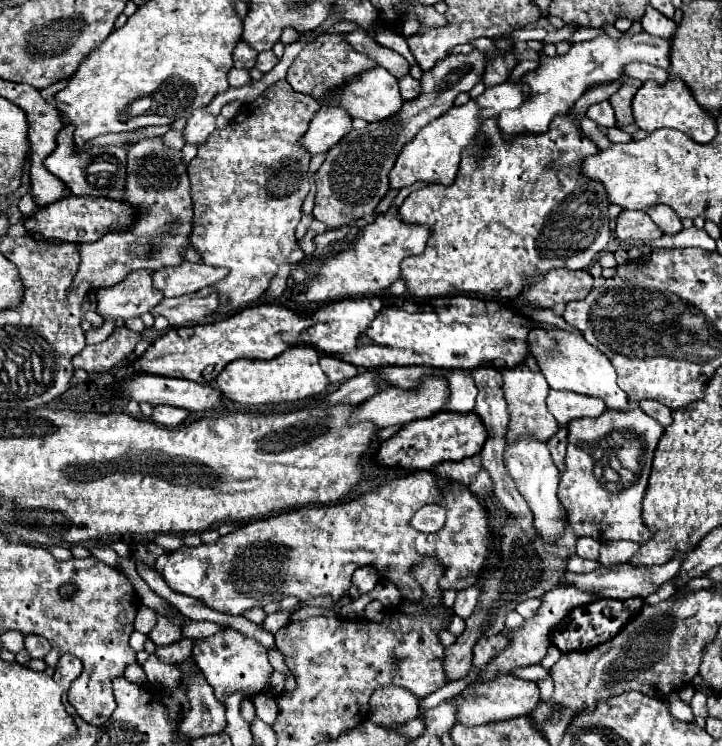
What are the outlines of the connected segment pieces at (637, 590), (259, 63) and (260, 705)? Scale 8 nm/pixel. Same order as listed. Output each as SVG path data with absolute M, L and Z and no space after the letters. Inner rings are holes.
M674 552L674 556L670 558L670 562L660 564L660 566L630 566L630 562L622 562L622 564L614 564L614 566L600 566L594 572L588 574L574 574L574 572L566 572L564 580L570 584L576 584L582 590L590 590L602 598L618 598L618 600L626 600L626 598L646 598L650 594L654 594L664 582L672 580L678 576L682 560L686 558L688 552Z
M266 50L266 52L260 52L258 54L258 60L256 60L256 68L260 70L260 72L270 72L274 66L278 64L278 58L274 56L274 52L272 50Z
M256 694L252 698L252 704L256 706L256 714L258 714L260 720L264 720L268 726L272 726L272 722L276 722L278 704L276 704L276 696L274 694Z

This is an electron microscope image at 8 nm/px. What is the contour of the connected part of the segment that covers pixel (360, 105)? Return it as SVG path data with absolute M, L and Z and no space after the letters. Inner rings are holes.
M374 66L354 78L350 78L350 82L344 82L342 86L332 88L330 92L326 92L324 98L318 100L320 106L324 108L326 104L330 106L340 106L342 110L346 110L352 118L362 118L366 122L378 122L384 118L390 118L392 114L396 114L402 108L402 96L398 90L398 80L384 70L382 66Z

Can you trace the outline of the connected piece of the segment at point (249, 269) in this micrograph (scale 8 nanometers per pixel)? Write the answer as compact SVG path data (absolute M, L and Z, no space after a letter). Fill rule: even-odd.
M278 80L254 102L244 104L240 114L230 120L224 130L214 130L208 142L198 148L198 154L188 164L190 196L194 202L194 228L190 232L190 244L200 252L204 264L230 270L224 280L212 286L218 294L218 310L210 314L212 318L220 318L230 312L234 314L258 302L282 264L296 264L304 258L294 232L300 222L302 202L310 190L306 178L310 156L298 146L298 140L308 130L308 124L318 108L320 106L312 96L298 94L286 80Z

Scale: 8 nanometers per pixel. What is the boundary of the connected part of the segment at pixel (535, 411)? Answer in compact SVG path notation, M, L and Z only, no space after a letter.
M520 364L516 368L504 368L502 376L504 376L502 388L504 388L506 404L510 410L510 426L506 432L506 444L514 444L518 438L526 434L542 442L552 438L560 426L558 426L558 420L546 408L546 396L550 386L546 384L546 378L542 376L542 372L532 372L528 366Z

